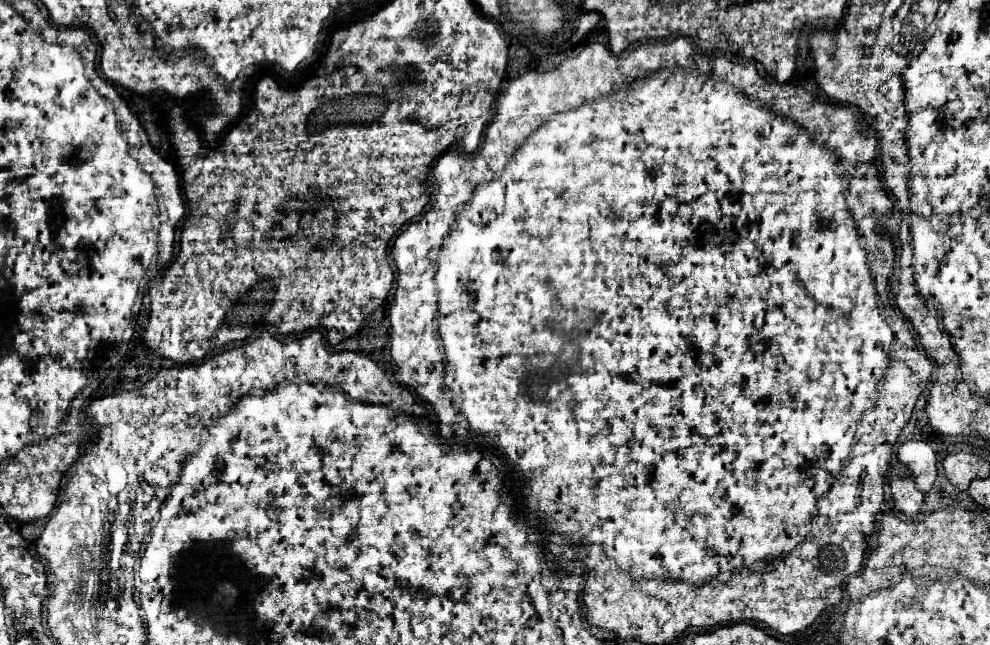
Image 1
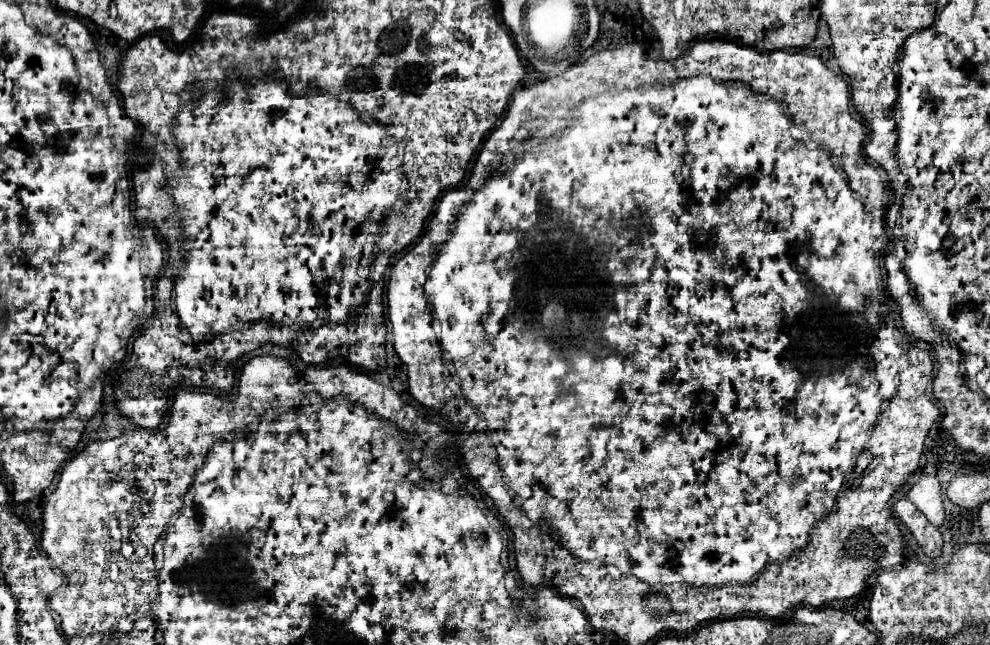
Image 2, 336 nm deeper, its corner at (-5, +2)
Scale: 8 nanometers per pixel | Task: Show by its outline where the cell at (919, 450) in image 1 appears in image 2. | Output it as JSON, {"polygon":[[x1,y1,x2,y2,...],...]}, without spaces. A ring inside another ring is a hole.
{"polygon":[[923,476,917,484,911,486,907,498,927,516,931,524,937,528,943,524,945,508,941,502,941,484,935,476]]}

